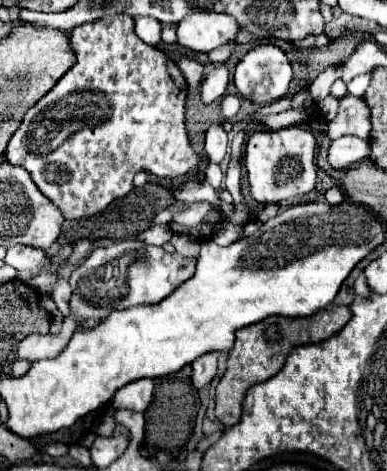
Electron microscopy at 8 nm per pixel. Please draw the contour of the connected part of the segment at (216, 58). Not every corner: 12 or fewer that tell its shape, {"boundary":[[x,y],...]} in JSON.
{"boundary":[[236,44],[218,46],[208,52],[208,62],[226,62]]}

